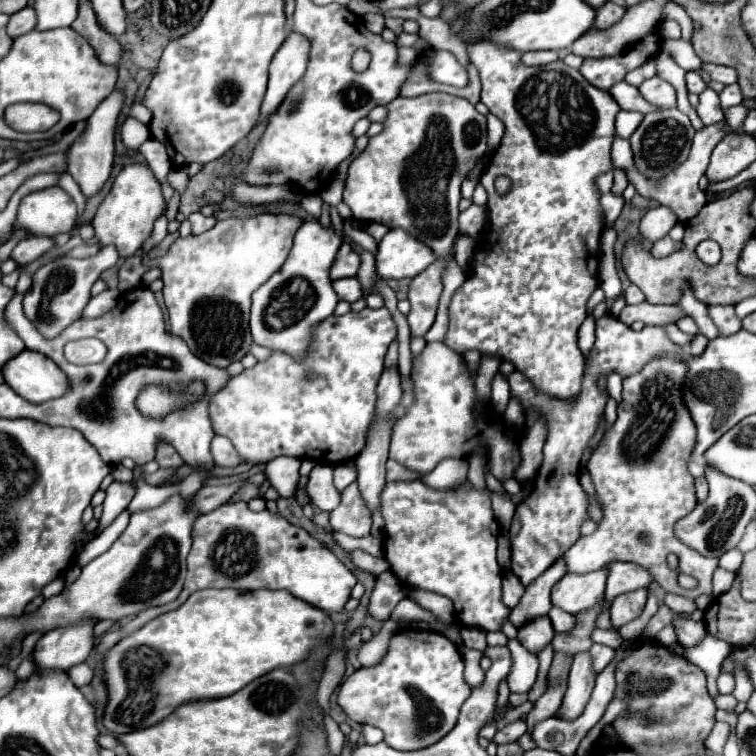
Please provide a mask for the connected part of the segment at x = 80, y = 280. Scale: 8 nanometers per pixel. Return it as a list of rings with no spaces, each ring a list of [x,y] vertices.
[[[110,245],[110,247],[102,247],[100,253],[94,257],[86,257],[86,259],[62,257],[42,265],[34,273],[34,283],[30,291],[24,295],[24,313],[44,337],[60,335],[70,323],[80,319],[82,309],[90,299],[90,289],[94,281],[100,277],[102,271],[116,265],[116,261],[118,261],[118,251]]]

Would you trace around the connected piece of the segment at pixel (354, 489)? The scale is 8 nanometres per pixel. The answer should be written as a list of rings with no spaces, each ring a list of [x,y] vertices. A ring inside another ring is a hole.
[[[350,483],[342,491],[340,505],[330,513],[330,525],[334,531],[346,533],[350,537],[366,537],[370,533],[372,515],[356,483]]]

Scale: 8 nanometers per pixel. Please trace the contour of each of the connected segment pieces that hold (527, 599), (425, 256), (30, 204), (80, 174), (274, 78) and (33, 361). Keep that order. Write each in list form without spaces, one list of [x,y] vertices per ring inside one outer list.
[[[558,557],[538,579],[534,579],[526,587],[520,603],[510,611],[510,621],[516,627],[520,627],[522,623],[534,617],[546,615],[552,607],[550,591],[556,585],[556,581],[560,581],[564,575],[566,575],[566,563],[564,563],[564,557]]]
[[[390,229],[378,243],[376,271],[384,279],[416,277],[434,263],[434,251],[404,229]]]
[[[60,187],[30,193],[20,201],[16,227],[22,227],[30,235],[60,235],[74,229],[78,209],[74,199]]]
[[[114,89],[112,97],[106,97],[106,101],[102,101],[102,105],[98,105],[98,109],[88,119],[84,133],[72,143],[72,147],[66,153],[68,173],[74,177],[74,181],[78,183],[78,187],[86,199],[98,195],[110,177],[112,161],[114,161],[114,127],[116,127],[116,119],[122,109],[122,103],[124,103],[122,91]]]
[[[292,31],[270,63],[270,83],[260,109],[260,119],[270,117],[294,85],[294,81],[298,81],[304,75],[308,65],[308,53],[310,41],[304,35]]]
[[[24,349],[2,367],[4,383],[30,403],[42,403],[62,397],[68,389],[68,379],[62,369],[46,355]]]

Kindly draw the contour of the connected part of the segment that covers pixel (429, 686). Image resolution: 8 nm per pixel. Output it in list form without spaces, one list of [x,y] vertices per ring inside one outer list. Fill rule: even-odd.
[[[402,629],[388,645],[378,665],[354,671],[338,691],[338,705],[354,723],[368,723],[384,731],[384,741],[398,751],[416,751],[434,745],[446,737],[460,715],[462,703],[470,697],[470,685],[464,681],[464,661],[458,647],[438,631]]]

